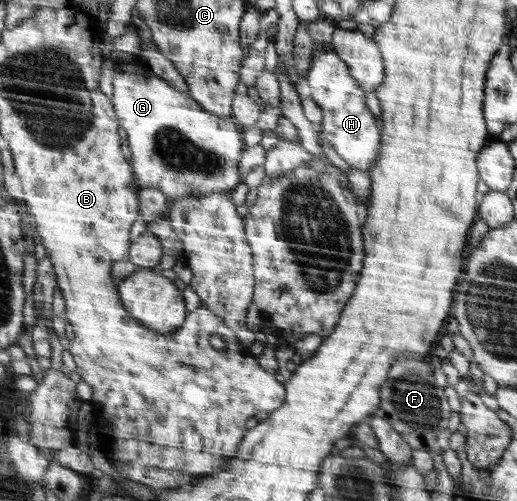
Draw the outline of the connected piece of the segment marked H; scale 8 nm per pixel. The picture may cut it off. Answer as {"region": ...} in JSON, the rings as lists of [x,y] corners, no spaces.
{"region":[[[334,51],[314,53],[311,68],[305,75],[305,80],[310,87],[310,97],[323,113],[322,125],[318,127],[320,136],[326,138],[334,151],[350,167],[369,172],[380,153],[381,125],[376,125],[374,115],[370,113],[370,109],[366,109],[363,89],[349,72],[349,66]]]}

